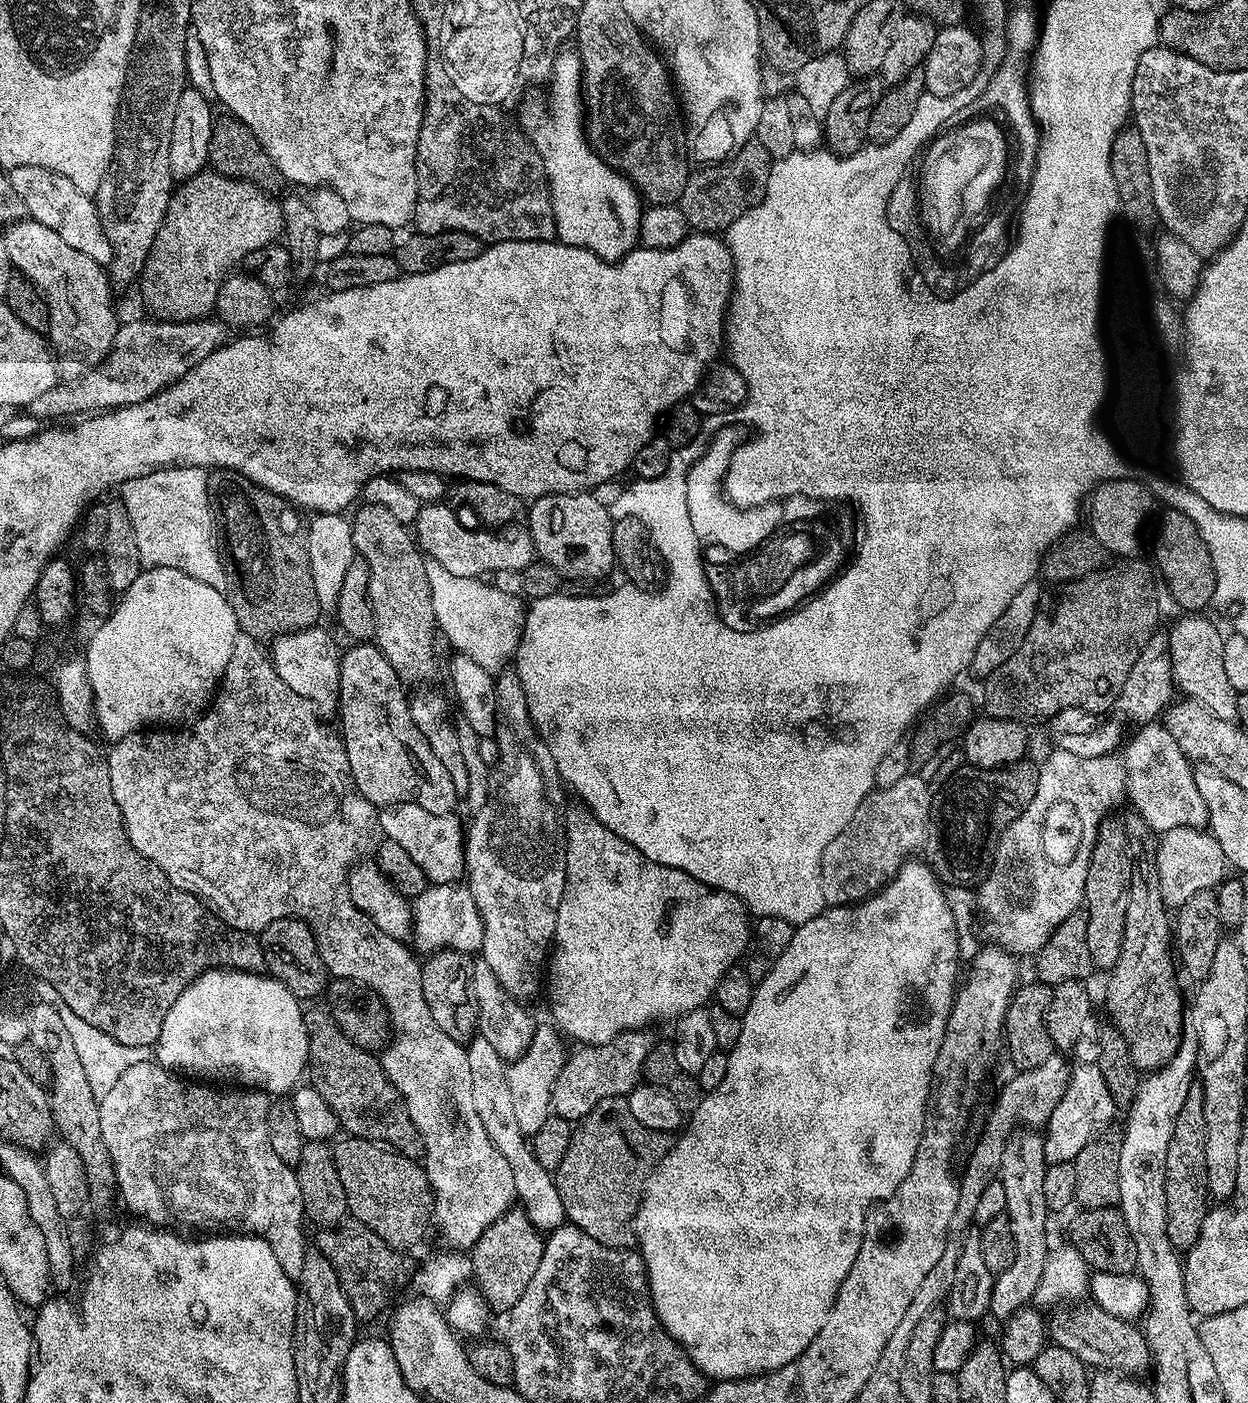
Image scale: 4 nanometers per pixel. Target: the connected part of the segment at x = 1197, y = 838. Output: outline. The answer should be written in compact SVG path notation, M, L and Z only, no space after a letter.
M1178 826L1159 833L1156 844L1161 896L1169 909L1181 908L1186 898L1194 898L1194 894L1213 891L1225 879L1224 851L1211 832Z

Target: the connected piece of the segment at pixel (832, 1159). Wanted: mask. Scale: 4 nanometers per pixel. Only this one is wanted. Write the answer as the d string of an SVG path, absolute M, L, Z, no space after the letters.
M912 858L912 859L909 859L909 860L908 860L908 862L907 862L907 863L904 863L904 864L903 864L903 865L902 865L902 866L901 866L901 868L900 868L900 869L899 869L899 870L898 870L898 872L897 872L897 874L896 874L896 876L895 876L895 877L893 877L893 879L892 879L892 880L891 880L891 881L889 881L889 883L888 883L888 884L887 884L887 885L885 885L885 887L884 887L884 888L882 888L882 889L881 889L881 890L880 890L880 891L879 891L879 892L877 892L877 893L876 893L876 894L875 894L875 895L873 895L873 896L871 896L871 897L869 897L869 898L868 898L868 899L867 899L867 900L862 900L862 901L859 901L859 902L858 902L858 903L856 903L856 904L850 904L850 905L842 905L842 906L840 906L840 907L825 907L825 909L824 909L824 911L823 911L823 912L819 912L819 913L818 913L818 915L816 915L816 916L815 916L815 917L814 917L814 918L810 918L810 919L809 919L809 920L807 920L807 922L806 922L806 923L805 923L805 924L801 924L801 925L799 925L799 927L797 927L797 928L796 928L796 929L795 929L795 932L794 932L794 934L793 934L793 937L792 937L792 938L790 938L790 944L789 944L789 945L788 945L788 946L786 946L786 950L782 950L782 952L781 952L781 954L780 954L780 956L778 956L778 957L775 957L775 960L774 960L774 963L773 963L773 964L776 964L776 965L774 965L774 966L773 966L773 964L772 964L772 965L771 965L771 967L769 967L769 968L768 968L768 969L767 969L767 971L766 971L766 972L765 972L765 973L764 973L764 978L763 978L763 980L761 980L761 981L760 981L760 982L759 982L759 983L757 983L757 984L756 984L756 985L755 985L755 988L754 988L754 991L753 991L753 993L752 993L752 1001L751 1001L751 1002L750 1002L750 1006L749 1006L749 1007L748 1007L748 1008L747 1008L747 1010L745 1010L745 1011L744 1011L744 1015L743 1015L743 1017L742 1017L742 1019L741 1019L741 1033L740 1033L740 1035L738 1035L738 1040L737 1040L737 1041L736 1041L736 1043L734 1043L734 1046L733 1046L733 1048L732 1048L732 1050L731 1050L731 1051L729 1051L729 1052L728 1052L728 1065L727 1065L727 1066L726 1066L726 1078L722 1078L722 1083L721 1083L721 1084L720 1084L720 1085L719 1085L719 1086L717 1086L717 1087L716 1087L716 1089L715 1089L715 1090L714 1090L714 1091L712 1091L712 1092L710 1092L710 1093L707 1093L707 1094L706 1094L706 1095L704 1095L704 1097L703 1097L703 1098L701 1098L701 1100L700 1100L700 1105L698 1105L698 1106L697 1106L697 1108L695 1108L695 1110L694 1110L694 1111L693 1111L693 1112L691 1112L691 1114L690 1114L690 1119L689 1119L689 1120L692 1120L692 1121L690 1121L690 1122L689 1122L689 1124L688 1124L688 1129L686 1129L686 1128L687 1128L687 1124L686 1124L686 1127L685 1127L685 1128L684 1128L684 1129L683 1129L683 1132L684 1132L684 1131L685 1131L685 1132L684 1132L684 1136L680 1136L680 1135L677 1135L677 1136L676 1136L676 1137L675 1137L675 1140L674 1140L674 1143L673 1143L673 1145L672 1145L672 1147L671 1147L671 1148L669 1148L669 1150L668 1150L668 1152L667 1152L667 1153L666 1153L666 1154L665 1154L665 1155L664 1155L664 1157L663 1157L663 1158L662 1158L662 1159L661 1159L661 1160L660 1160L660 1165L659 1165L659 1166L657 1166L657 1168L655 1168L655 1170L653 1170L653 1172L652 1172L652 1173L651 1173L651 1174L650 1174L650 1178L649 1178L649 1179L648 1179L648 1181L647 1181L647 1182L646 1182L646 1183L645 1183L645 1184L644 1184L644 1195L643 1195L643 1196L641 1196L641 1198L640 1198L640 1208L639 1208L639 1209L638 1209L638 1211L636 1211L636 1219L635 1219L635 1221L634 1221L634 1232L635 1232L635 1235L636 1235L636 1236L637 1236L637 1237L638 1237L638 1244L639 1244L639 1240L640 1240L640 1245L638 1245L638 1251L639 1251L639 1254L640 1254L640 1256L641 1256L641 1258L642 1258L642 1259L644 1259L644 1268L645 1268L645 1270L647 1270L647 1271L648 1271L648 1282L649 1282L649 1286L648 1286L648 1292L649 1292L649 1293L650 1293L650 1294L651 1294L651 1295L652 1295L652 1309L653 1309L653 1310L654 1310L654 1311L656 1311L656 1313L657 1313L657 1314L658 1314L658 1318L659 1318L659 1319L660 1319L660 1321L661 1321L661 1322L662 1322L662 1326L663 1326L663 1327L664 1327L664 1328L665 1328L665 1329L666 1329L666 1330L667 1330L667 1331L668 1331L668 1333L669 1333L669 1334L671 1334L671 1335L672 1335L672 1337L673 1337L673 1338L675 1338L675 1340L676 1340L676 1342L677 1342L677 1344L679 1344L679 1345L680 1345L680 1347L681 1347L681 1348L683 1348L683 1350L684 1350L684 1352L685 1352L685 1354L687 1354L687 1356L689 1356L689 1357L690 1357L690 1359L691 1359L691 1360L692 1360L692 1364L693 1364L693 1365L694 1365L694 1367L695 1367L695 1368L697 1368L697 1369L698 1369L698 1370L699 1370L699 1372L703 1372L703 1373L704 1373L704 1375L705 1375L705 1377L708 1377L708 1378L711 1378L711 1379L712 1379L712 1380L713 1380L713 1381L716 1381L716 1382L719 1382L719 1381L722 1381L722 1380L747 1380L747 1379L749 1379L749 1378L751 1378L751 1377L753 1377L753 1376L761 1376L761 1374L763 1374L763 1372L773 1372L773 1371L774 1371L774 1370L778 1370L778 1369L779 1369L779 1368L781 1368L781 1367L782 1367L782 1366L786 1366L786 1365L787 1365L787 1364L789 1364L789 1363L790 1363L790 1362L794 1362L794 1358L798 1358L798 1357L799 1357L799 1356L800 1356L800 1355L801 1355L801 1354L803 1354L803 1352L804 1352L804 1351L805 1351L805 1350L806 1350L806 1346L810 1346L810 1342L814 1342L814 1338L815 1338L815 1337L816 1337L816 1335L817 1335L817 1334L818 1334L818 1333L819 1333L819 1332L820 1332L820 1324L821 1324L821 1323L822 1323L822 1322L826 1322L826 1314L830 1314L830 1306L834 1306L834 1298L835 1298L835 1297L836 1297L836 1295L837 1295L837 1294L838 1294L838 1290L839 1290L839 1289L840 1289L840 1287L841 1287L841 1286L842 1286L842 1282L843 1282L843 1281L844 1281L844 1279L845 1279L845 1278L846 1278L846 1274L850 1274L850 1266L854 1266L854 1258L858 1258L858 1254L859 1254L859 1253L860 1253L860 1247L861 1247L861 1246L862 1246L862 1238L863 1238L863 1237L864 1237L864 1218L865 1218L865 1216L867 1216L867 1214L868 1214L868 1209L869 1209L869 1207L870 1207L870 1205L871 1205L871 1204L872 1204L872 1203L873 1203L873 1201L875 1201L875 1200L876 1200L876 1199L877 1199L877 1196L876 1196L876 1192L880 1192L880 1193L879 1193L879 1194L883 1194L883 1195L884 1195L884 1196L892 1196L892 1195L893 1195L893 1194L894 1194L894 1190L898 1190L898 1186L902 1186L902 1182L903 1182L903 1181L904 1181L904 1179L905 1179L905 1178L906 1178L906 1174L910 1174L910 1166L914 1166L914 1154L918 1154L918 1142L919 1142L919 1141L920 1141L920 1139L921 1139L921 1138L922 1138L922 1130L923 1130L923 1129L924 1129L924 1121L925 1121L925 1120L927 1120L927 1118L928 1118L928 1109L929 1109L929 1107L930 1107L930 1097L931 1097L931 1095L932 1095L932 1093L933 1093L933 1091L934 1091L934 1077L933 1077L933 1075L932 1075L932 1071L933 1071L933 1070L934 1070L934 1062L935 1062L935 1061L936 1061L936 1058L937 1058L937 1056L938 1056L938 1050L939 1050L939 1049L940 1049L940 1047L941 1047L941 1046L942 1046L942 1038L943 1038L943 1037L944 1037L944 1035L945 1035L945 1034L946 1034L946 1022L947 1022L947 1021L948 1021L948 1019L949 1019L949 1018L950 1018L950 1010L951 1010L951 1009L952 1009L952 1002L953 1002L953 1000L955 1000L955 998L956 998L956 990L957 990L957 987L958 987L958 976L957 976L957 980L956 980L956 971L958 971L958 970L959 970L959 968L960 968L960 960L961 960L961 961L962 961L962 949L961 949L961 946L960 946L960 942L959 942L959 940L957 940L957 938L956 938L956 919L955 919L955 918L954 918L954 914L953 914L953 913L952 913L952 911L951 911L951 910L950 910L950 906L949 906L949 905L948 905L948 903L947 903L947 902L946 902L946 898L945 898L945 897L944 897L944 893L945 893L945 889L944 889L944 888L943 888L943 887L942 887L942 885L941 885L941 883L940 883L940 881L939 881L939 880L937 880L937 879L936 879L936 873L935 873L935 872L933 872L933 871L932 871L932 869L931 869L931 868L929 868L929 867L928 867L928 865L927 865L927 863L924 863L924 862L921 862L921 861L920 861L920 860L919 860L919 859L916 859L916 858Z

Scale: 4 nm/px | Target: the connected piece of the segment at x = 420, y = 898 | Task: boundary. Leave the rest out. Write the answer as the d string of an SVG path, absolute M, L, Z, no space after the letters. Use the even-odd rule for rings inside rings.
M463 883L429 886L412 901L411 943L417 953L431 954L446 948L476 954L484 947L482 914L474 902L474 894ZM420 951L420 952L419 952Z

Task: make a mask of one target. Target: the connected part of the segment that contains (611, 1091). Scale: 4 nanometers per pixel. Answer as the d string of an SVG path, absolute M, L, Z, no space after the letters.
M633 1030L616 1037L611 1044L580 1046L576 1053L561 1063L560 1073L552 1087L551 1107L555 1115L571 1122L579 1122L602 1098L611 1096L627 1097L628 1093L641 1083L644 1063L654 1047L651 1031Z

